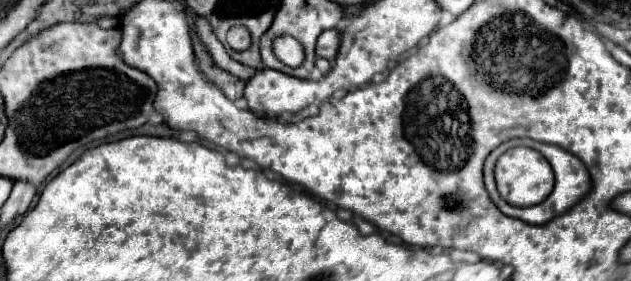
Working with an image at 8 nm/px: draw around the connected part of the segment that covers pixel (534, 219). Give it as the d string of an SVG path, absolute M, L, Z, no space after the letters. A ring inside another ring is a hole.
M513 138L513 140L507 140L507 142L503 142L501 146L497 146L497 148L487 156L487 160L485 160L485 188L487 188L489 196L491 196L491 200L499 206L499 210L501 210L503 214L507 214L507 216L511 216L511 218L517 218L517 220L523 220L523 222L527 222L527 224L545 224L545 222L553 220L555 216L565 214L567 210L571 210L581 198L587 196L587 192L589 192L591 186L589 186L589 180L587 180L587 168L577 160L577 156L573 156L573 154L565 152L563 148L557 148L557 146L553 146L553 144L541 144L541 142L535 142L535 140L529 140L529 138ZM513 146L527 146L527 148L533 148L533 150L537 150L537 152L541 152L541 154L547 158L547 162L553 166L553 172L555 172L555 188L553 188L553 192L549 194L549 198L547 198L545 202L537 204L537 206L531 206L531 208L509 206L505 200L501 200L501 196L499 196L499 192L497 192L497 188L495 188L493 168L495 168L495 162L497 162L497 154L507 152L507 148L513 148Z

